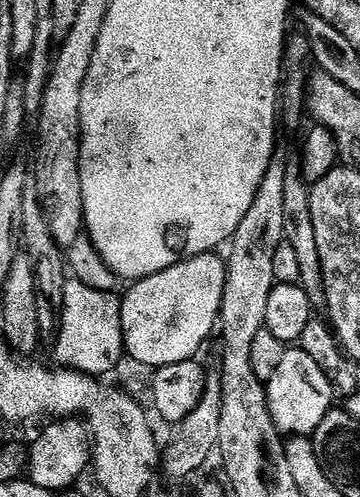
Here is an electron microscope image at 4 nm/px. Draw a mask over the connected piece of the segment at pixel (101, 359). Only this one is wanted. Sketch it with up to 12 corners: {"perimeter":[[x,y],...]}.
{"perimeter":[[69,278],[54,354],[108,377],[125,358],[121,296]]}

